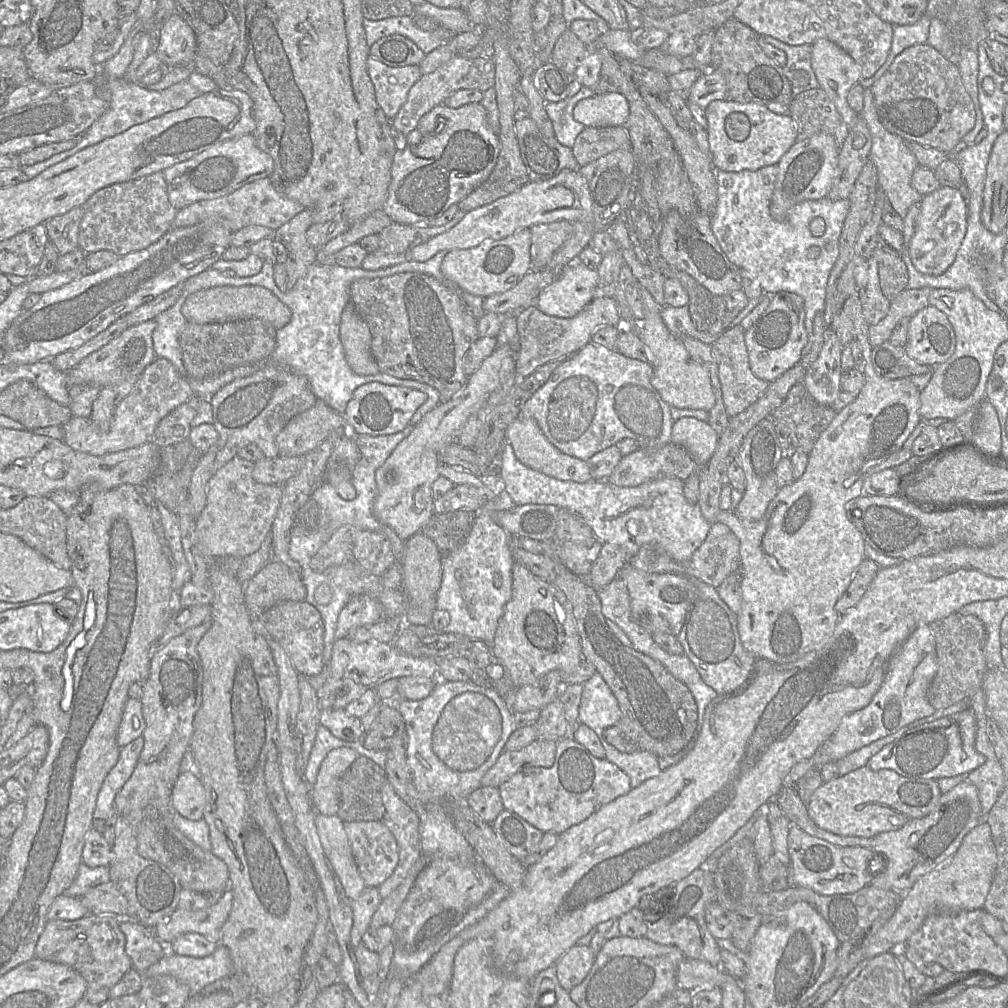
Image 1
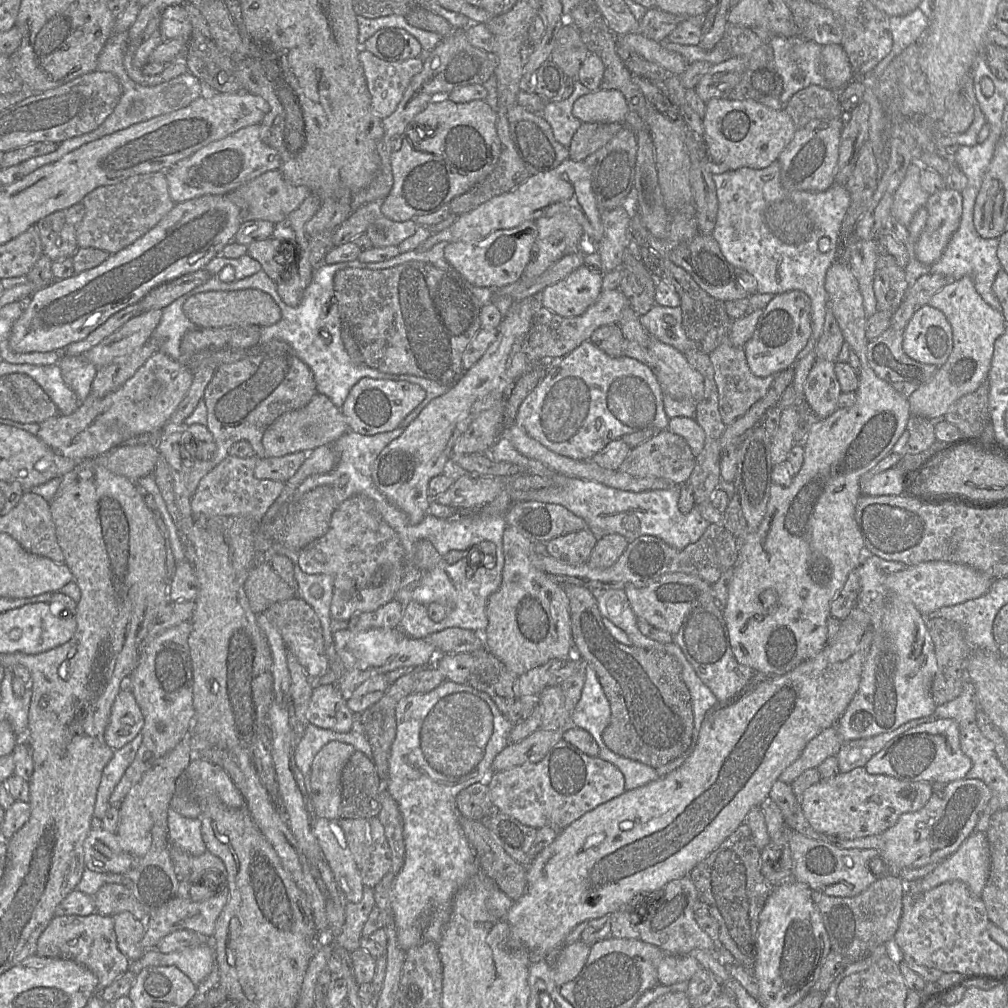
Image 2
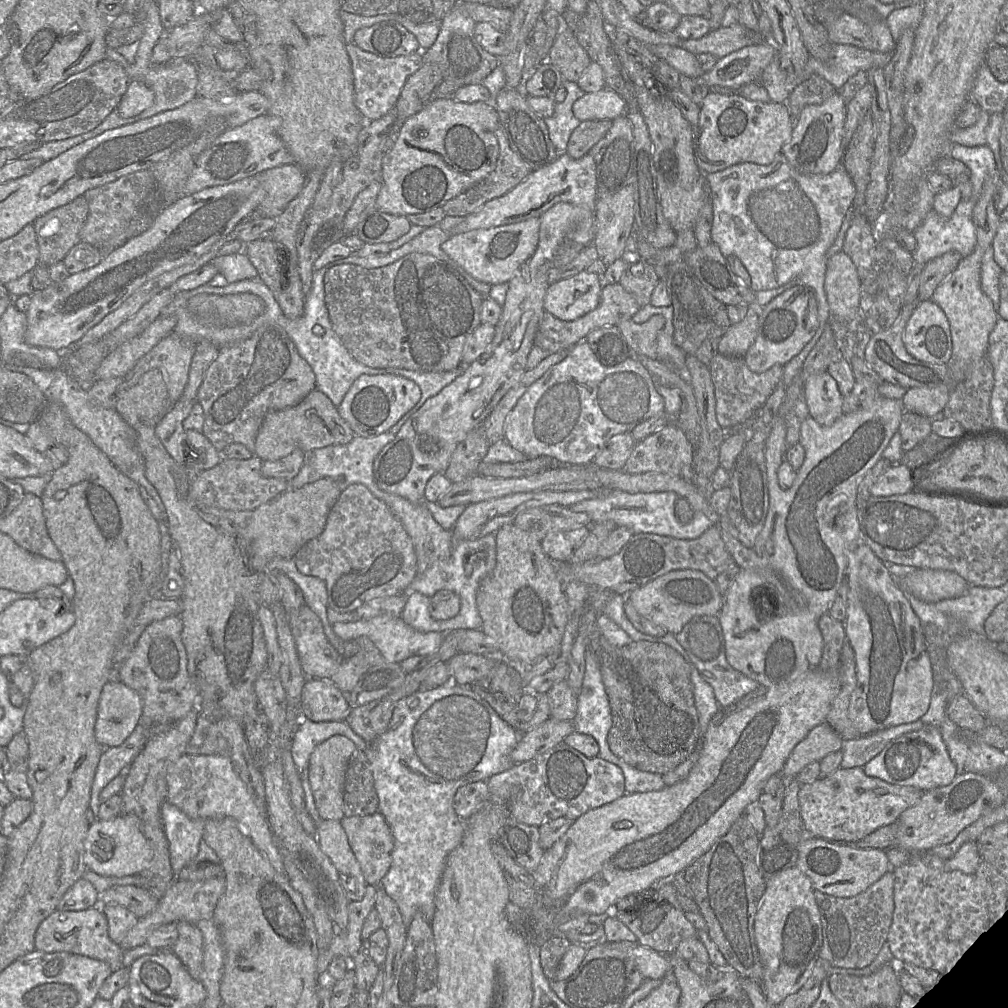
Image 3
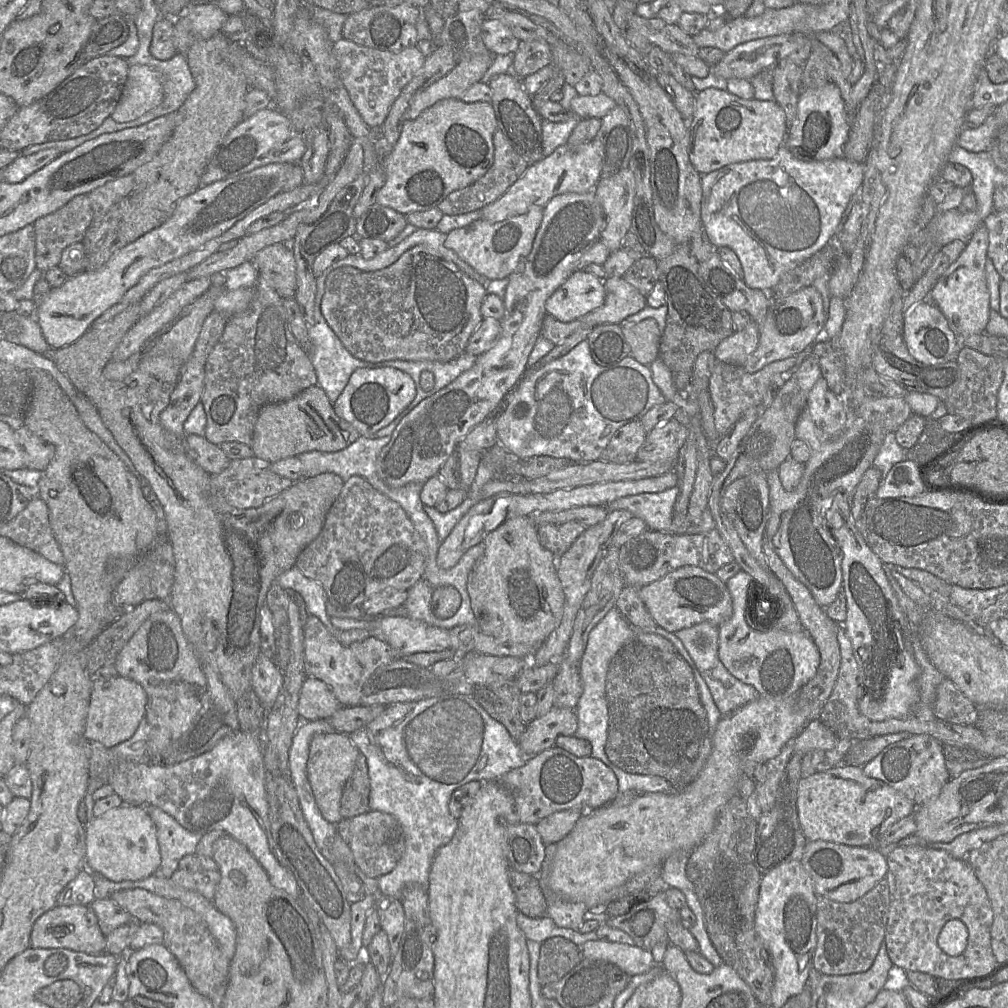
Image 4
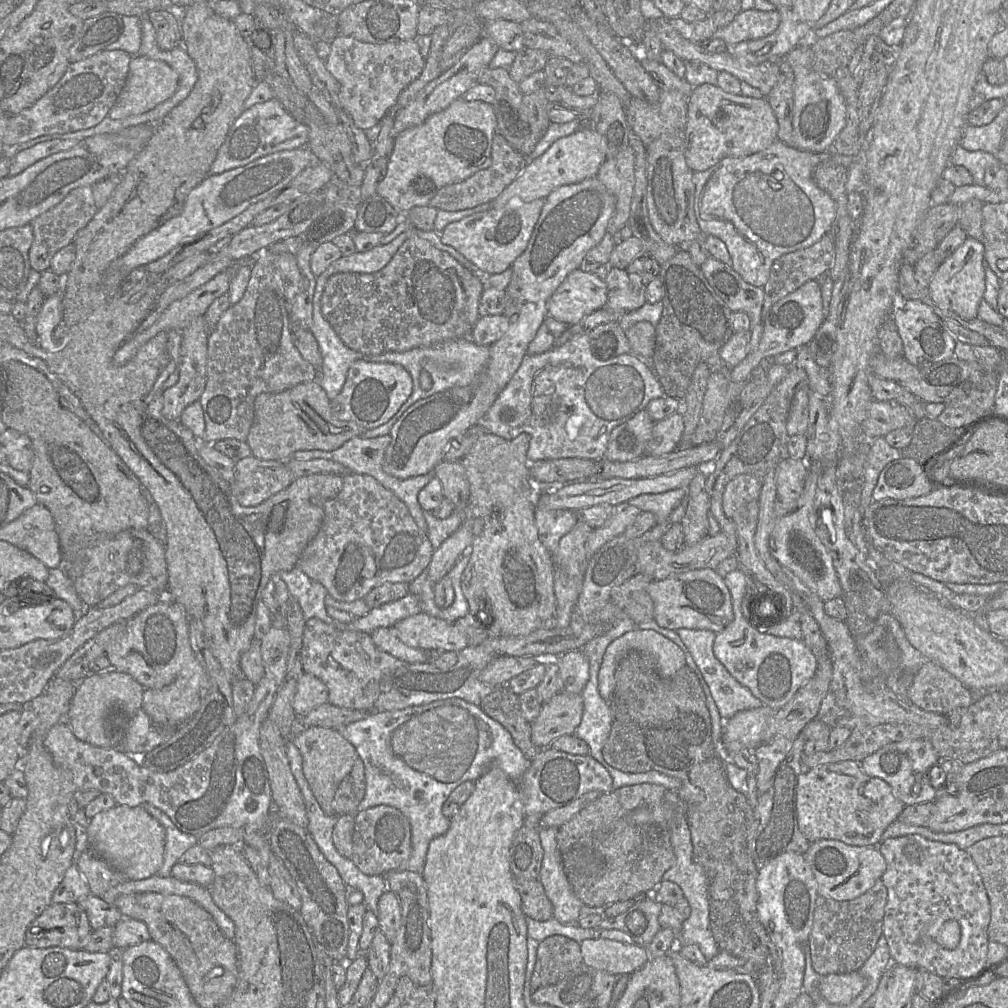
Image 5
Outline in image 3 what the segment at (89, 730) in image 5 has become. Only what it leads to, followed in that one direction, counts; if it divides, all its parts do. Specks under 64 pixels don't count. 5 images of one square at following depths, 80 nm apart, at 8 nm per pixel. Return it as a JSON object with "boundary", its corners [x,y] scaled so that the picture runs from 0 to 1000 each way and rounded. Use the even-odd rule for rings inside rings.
{"boundary":[[[107,676],[97,696],[93,728],[103,742],[120,739],[139,717],[142,697],[139,689],[121,676]]]}

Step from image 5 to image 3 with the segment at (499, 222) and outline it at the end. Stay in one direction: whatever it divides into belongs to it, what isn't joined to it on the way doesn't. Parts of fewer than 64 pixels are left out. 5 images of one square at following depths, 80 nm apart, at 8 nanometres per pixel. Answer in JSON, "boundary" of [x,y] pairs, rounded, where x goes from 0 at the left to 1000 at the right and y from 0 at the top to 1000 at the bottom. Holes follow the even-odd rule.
{"boundary":[[[536,216],[499,224],[450,232],[438,242],[439,249],[471,277],[485,283],[504,281],[514,266],[531,250],[535,237]]]}

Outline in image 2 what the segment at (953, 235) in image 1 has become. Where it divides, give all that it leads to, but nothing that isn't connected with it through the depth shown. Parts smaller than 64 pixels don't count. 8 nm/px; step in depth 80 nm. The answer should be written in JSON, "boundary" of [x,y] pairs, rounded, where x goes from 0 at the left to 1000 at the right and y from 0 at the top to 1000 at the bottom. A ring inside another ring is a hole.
{"boundary":[[[937,187],[924,192],[918,202],[921,210],[918,225],[908,244],[908,254],[916,262],[928,261],[938,249],[952,223],[953,190]]]}

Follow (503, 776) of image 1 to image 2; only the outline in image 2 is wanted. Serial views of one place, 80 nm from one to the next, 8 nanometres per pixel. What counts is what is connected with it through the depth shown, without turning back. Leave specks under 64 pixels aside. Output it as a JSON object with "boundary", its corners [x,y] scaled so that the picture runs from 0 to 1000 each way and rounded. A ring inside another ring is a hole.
{"boundary":[[[532,724],[512,737],[505,737],[490,753],[488,767],[537,755],[559,733],[559,724]]]}

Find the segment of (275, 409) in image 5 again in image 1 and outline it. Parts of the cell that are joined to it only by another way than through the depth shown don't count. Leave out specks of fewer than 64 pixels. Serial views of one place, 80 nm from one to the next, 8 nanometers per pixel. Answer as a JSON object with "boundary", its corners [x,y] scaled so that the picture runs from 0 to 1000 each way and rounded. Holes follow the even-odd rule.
{"boundary":[[[314,396],[306,407],[292,413],[274,434],[277,453],[301,452],[330,428],[344,424],[340,411]]]}

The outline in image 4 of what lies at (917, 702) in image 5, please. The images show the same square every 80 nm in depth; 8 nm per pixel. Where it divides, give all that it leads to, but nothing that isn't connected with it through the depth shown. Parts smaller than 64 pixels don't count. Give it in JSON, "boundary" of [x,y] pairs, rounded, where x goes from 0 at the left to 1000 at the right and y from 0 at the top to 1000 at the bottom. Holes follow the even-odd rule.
{"boundary":[[[940,673],[930,682],[930,690],[926,705],[931,713],[955,719],[967,719],[971,701],[969,701]]]}

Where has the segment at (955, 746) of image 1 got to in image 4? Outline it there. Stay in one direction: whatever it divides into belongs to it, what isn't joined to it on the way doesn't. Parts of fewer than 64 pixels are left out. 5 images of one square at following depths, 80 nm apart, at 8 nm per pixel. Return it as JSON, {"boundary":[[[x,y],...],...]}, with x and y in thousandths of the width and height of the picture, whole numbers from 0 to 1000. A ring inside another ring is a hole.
{"boundary":[[[921,728],[906,729],[883,738],[855,762],[859,770],[874,774],[885,780],[887,783],[893,785],[900,792],[905,794],[909,800],[921,797],[930,791],[936,780],[943,774],[943,770],[938,760],[936,738]]]}

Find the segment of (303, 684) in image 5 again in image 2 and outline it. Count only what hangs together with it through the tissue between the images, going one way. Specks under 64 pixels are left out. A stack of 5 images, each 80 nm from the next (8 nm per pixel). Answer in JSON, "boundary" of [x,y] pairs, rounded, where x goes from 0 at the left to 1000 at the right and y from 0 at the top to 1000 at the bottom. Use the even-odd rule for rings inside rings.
{"boundary":[[[312,679],[305,714],[313,720],[336,727],[348,725],[354,710],[344,700],[343,691],[331,679]]]}

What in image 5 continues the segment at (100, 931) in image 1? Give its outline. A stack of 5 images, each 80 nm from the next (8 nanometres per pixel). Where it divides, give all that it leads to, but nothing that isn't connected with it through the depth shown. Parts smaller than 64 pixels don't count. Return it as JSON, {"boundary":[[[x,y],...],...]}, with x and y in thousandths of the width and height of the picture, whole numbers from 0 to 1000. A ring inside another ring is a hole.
{"boundary":[[[52,896],[29,917],[25,938],[82,942],[91,924],[84,903],[76,896]]]}

